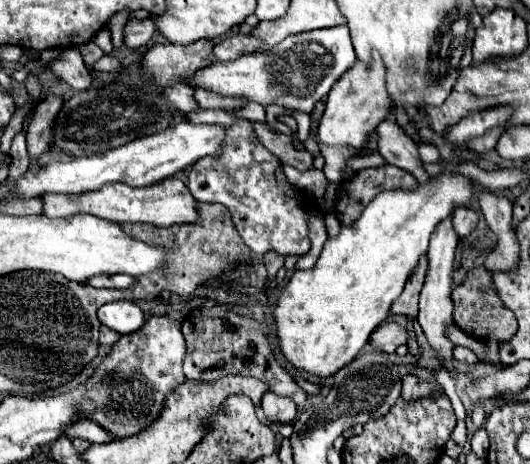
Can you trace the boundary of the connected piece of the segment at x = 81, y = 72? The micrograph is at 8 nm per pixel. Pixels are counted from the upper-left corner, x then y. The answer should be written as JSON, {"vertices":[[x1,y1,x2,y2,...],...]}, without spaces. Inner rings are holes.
{"vertices":[[67,48,53,64,51,64,53,72,63,78,69,86,73,86,75,90,87,90,93,82,91,72,85,68,81,54,77,52,77,48]]}

